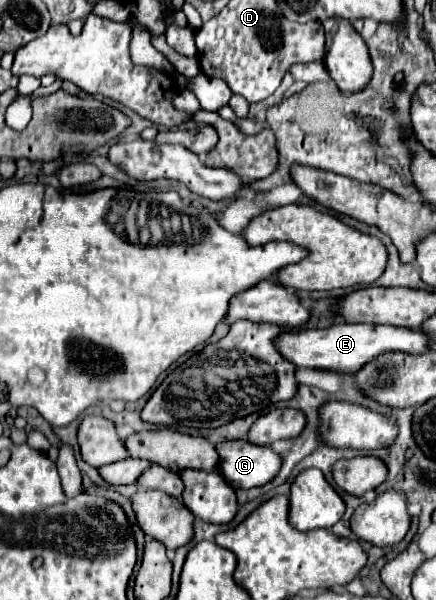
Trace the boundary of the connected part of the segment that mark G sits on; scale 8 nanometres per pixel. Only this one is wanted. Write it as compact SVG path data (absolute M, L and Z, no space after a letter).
M226 440L226 442L220 442L216 444L216 450L218 450L218 456L220 456L220 462L218 462L218 472L224 476L224 480L234 486L234 488L252 488L252 486L262 486L266 482L270 482L278 470L280 470L280 456L274 454L270 448L266 446L256 446L256 444L250 444L248 440Z

